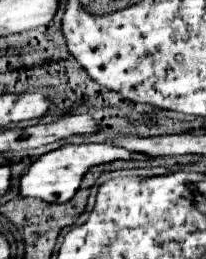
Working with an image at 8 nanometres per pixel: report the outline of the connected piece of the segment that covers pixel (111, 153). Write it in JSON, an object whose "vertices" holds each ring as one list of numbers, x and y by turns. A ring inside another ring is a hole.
{"vertices":[[63,144,59,150,53,150,49,154,43,154,39,160,35,160,27,174,21,176,19,188,21,196,35,196,45,202,63,204,73,198,73,194,79,190,79,184,83,176,89,172,89,168,97,164,107,164,113,160,147,160,147,154,131,152,121,146,113,144]]}

